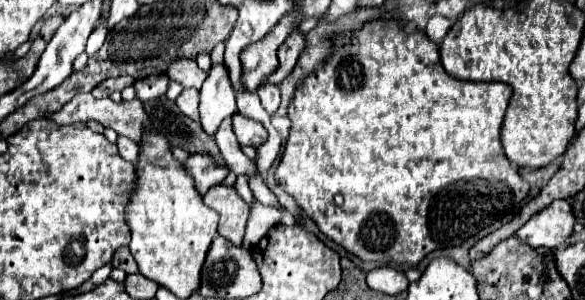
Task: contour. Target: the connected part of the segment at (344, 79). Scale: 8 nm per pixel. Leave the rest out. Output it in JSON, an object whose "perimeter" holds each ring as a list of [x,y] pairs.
{"perimeter":[[[396,19],[368,21],[362,29],[356,31],[352,39],[348,41],[338,39],[332,47],[332,55],[324,61],[324,65],[320,69],[314,69],[296,87],[296,95],[288,107],[288,117],[292,121],[290,137],[286,141],[284,155],[276,169],[276,181],[316,221],[316,225],[326,237],[330,237],[332,241],[336,241],[346,251],[360,257],[362,261],[376,261],[380,265],[402,265],[402,263],[418,265],[434,249],[460,245],[462,231],[466,241],[478,231],[482,231],[484,227],[508,215],[514,207],[518,207],[526,199],[530,185],[518,175],[518,169],[510,165],[500,143],[500,127],[510,97],[512,97],[512,89],[506,83],[474,83],[474,81],[460,81],[448,75],[440,63],[438,43],[430,41],[424,31],[414,31],[406,35]]]}

